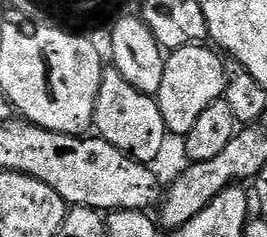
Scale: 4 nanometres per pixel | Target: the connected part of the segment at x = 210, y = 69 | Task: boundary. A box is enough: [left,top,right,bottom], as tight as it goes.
[155,42,226,137]

